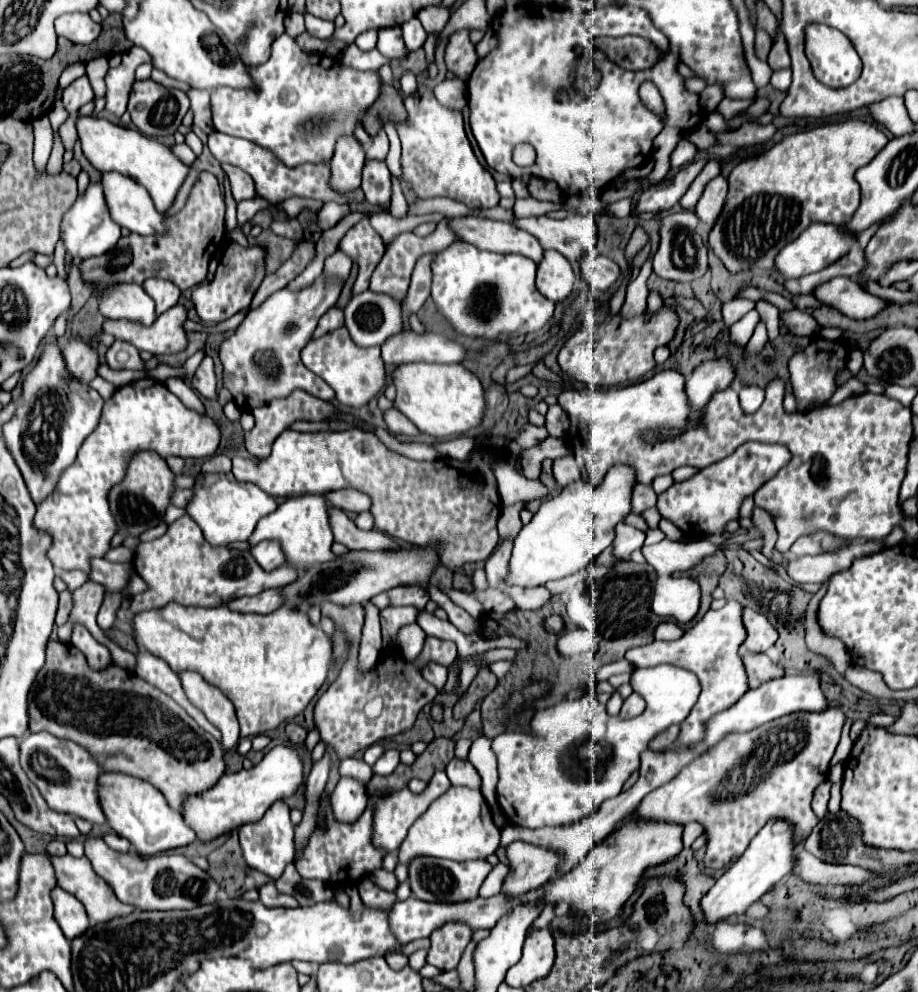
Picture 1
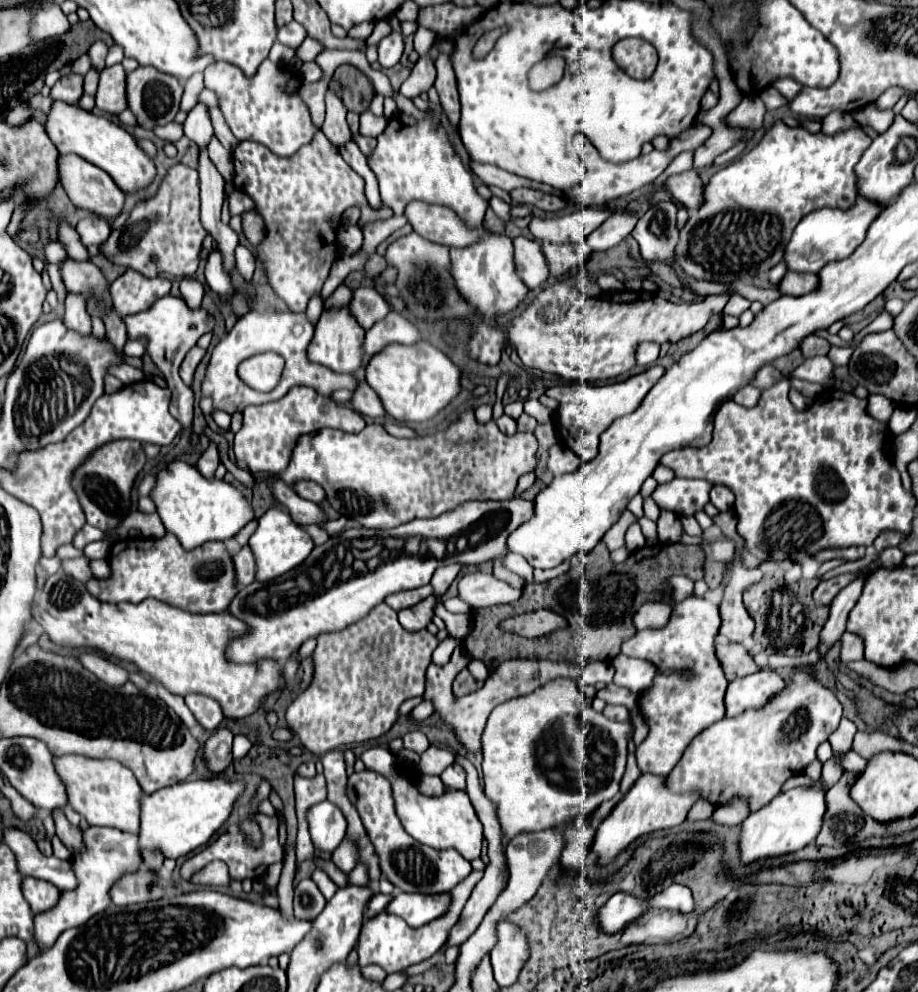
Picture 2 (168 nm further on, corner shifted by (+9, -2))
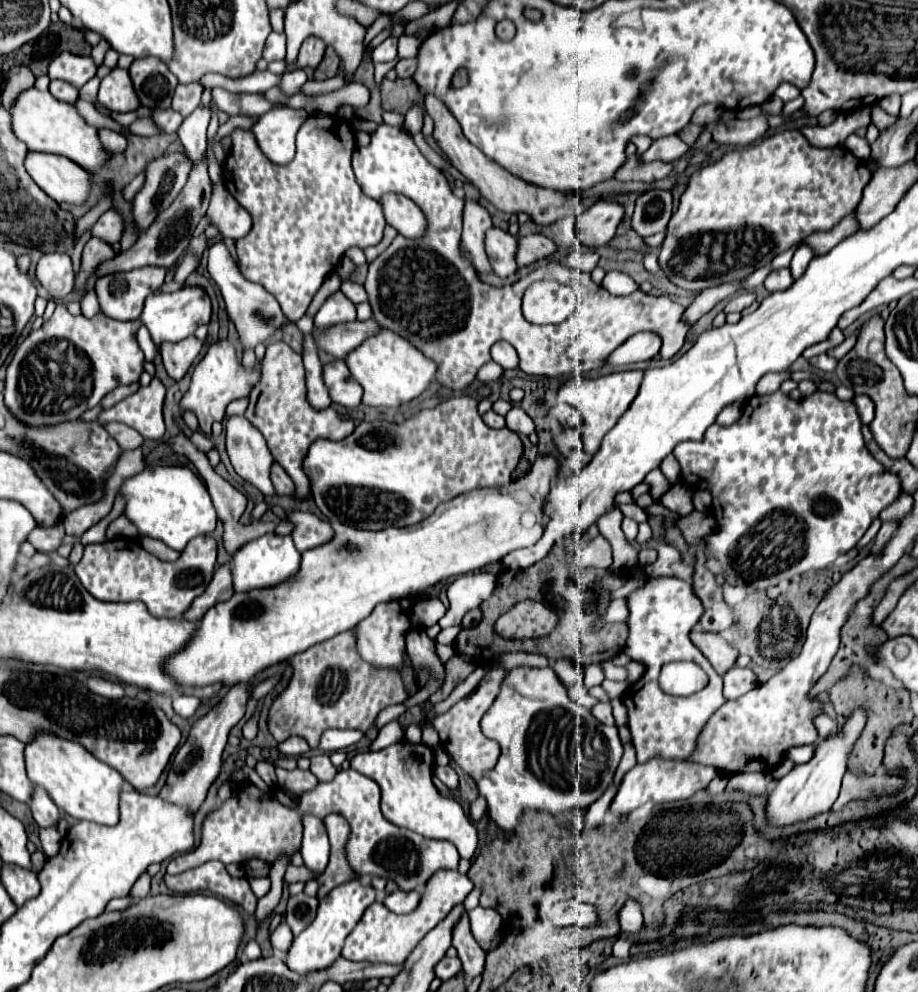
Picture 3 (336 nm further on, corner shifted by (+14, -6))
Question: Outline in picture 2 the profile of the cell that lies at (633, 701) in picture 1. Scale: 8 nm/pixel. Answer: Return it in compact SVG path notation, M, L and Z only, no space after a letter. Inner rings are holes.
M605 705L603 715L611 721L629 721L629 711L625 707L619 707L619 705Z

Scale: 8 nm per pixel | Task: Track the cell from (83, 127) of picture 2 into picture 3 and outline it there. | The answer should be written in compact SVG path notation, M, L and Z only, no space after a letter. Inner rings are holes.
M32 87L32 89L20 93L20 97L10 113L12 113L12 127L14 127L16 137L20 141L24 141L30 151L64 155L92 173L106 167L106 163L112 159L112 155L106 151L106 147L102 145L102 141L98 137L98 129L88 125L74 105L54 99L48 91L42 93Z

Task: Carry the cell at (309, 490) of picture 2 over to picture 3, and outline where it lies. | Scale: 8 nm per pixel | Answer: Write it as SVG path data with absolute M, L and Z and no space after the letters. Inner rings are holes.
M278 463L272 465L272 483L274 483L278 495L294 495L296 493L294 481L286 475L286 471Z

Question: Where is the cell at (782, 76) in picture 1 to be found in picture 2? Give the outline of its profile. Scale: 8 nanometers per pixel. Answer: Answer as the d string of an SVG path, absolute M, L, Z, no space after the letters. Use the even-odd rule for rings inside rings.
M791 77L777 79L777 81L773 83L773 87L775 87L775 89L779 89L787 99L793 99L793 97L803 89L803 85L801 85L801 83L797 83L797 81L795 81L795 79L791 79Z

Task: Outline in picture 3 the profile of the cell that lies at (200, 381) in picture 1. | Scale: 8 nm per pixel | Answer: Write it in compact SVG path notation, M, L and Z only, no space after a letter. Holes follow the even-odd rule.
M194 335L180 343L164 343L160 355L168 375L174 381L180 381L190 369L190 365L194 363L194 359L198 357L200 349L202 349L202 341L198 341Z

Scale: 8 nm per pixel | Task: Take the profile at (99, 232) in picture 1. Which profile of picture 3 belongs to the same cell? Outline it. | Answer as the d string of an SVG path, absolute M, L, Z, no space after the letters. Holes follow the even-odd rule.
M106 211L92 227L92 237L98 237L106 243L118 243L122 235L122 219L116 211Z

